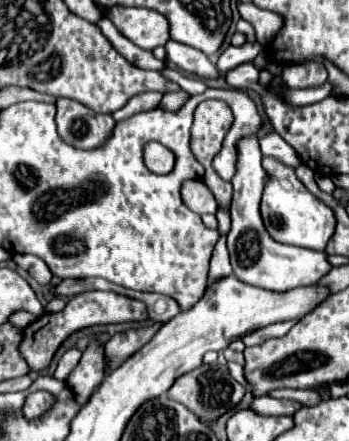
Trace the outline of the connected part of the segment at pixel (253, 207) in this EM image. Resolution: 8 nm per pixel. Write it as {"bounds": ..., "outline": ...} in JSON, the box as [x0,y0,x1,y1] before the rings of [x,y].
{"bounds":[228,135,332,291],"outline":[[[256,135],[244,137],[244,141],[240,141],[238,145],[238,163],[236,163],[236,175],[232,177],[232,185],[234,185],[234,197],[230,207],[232,229],[228,233],[228,251],[234,275],[240,281],[246,281],[248,285],[262,287],[268,291],[290,291],[302,285],[314,285],[324,275],[328,275],[332,265],[326,253],[282,245],[272,241],[272,237],[266,233],[258,209],[264,189],[264,167]]]}

